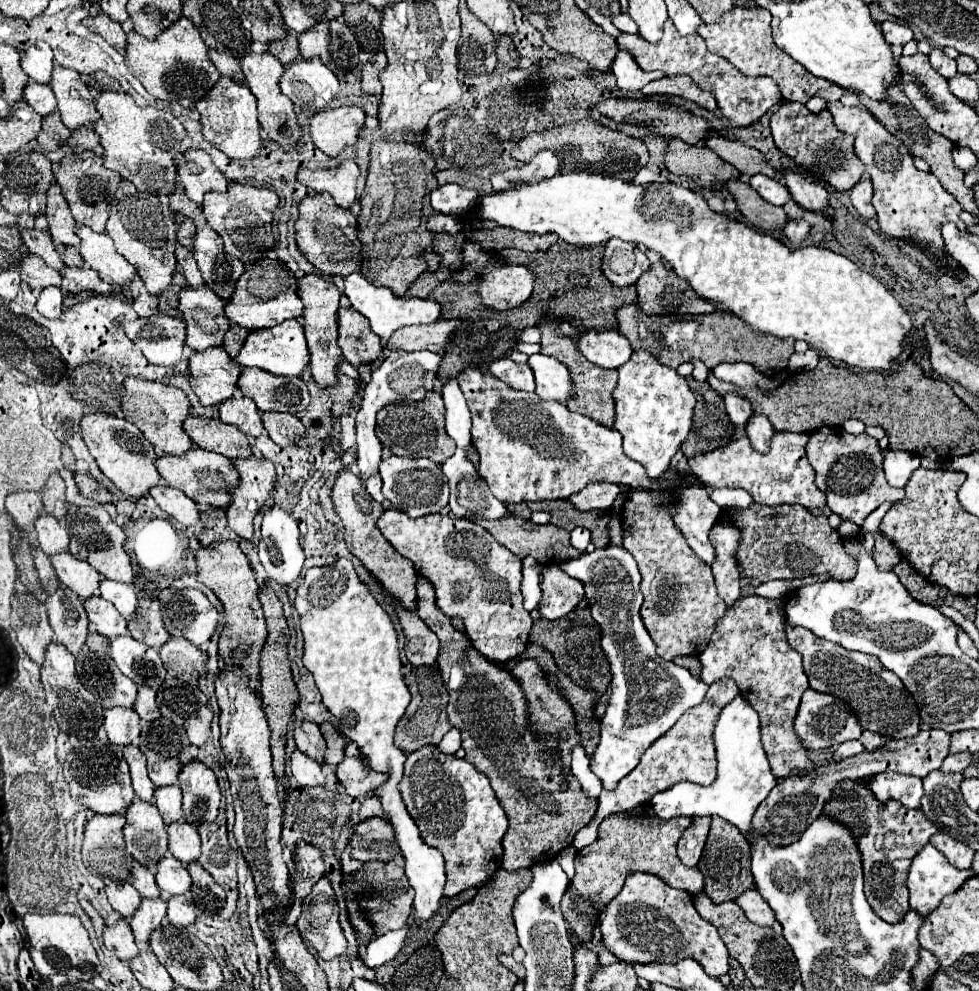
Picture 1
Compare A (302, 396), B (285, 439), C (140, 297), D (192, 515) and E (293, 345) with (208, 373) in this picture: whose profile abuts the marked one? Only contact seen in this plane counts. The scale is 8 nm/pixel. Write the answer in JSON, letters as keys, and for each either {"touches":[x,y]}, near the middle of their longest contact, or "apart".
{"A":{"touches":[239,377]},"B":"apart","C":"apart","D":"apart","E":{"touches":[238,362]}}

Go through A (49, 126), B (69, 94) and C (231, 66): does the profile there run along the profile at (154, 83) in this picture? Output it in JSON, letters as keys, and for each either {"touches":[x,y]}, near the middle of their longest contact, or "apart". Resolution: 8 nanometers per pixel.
{"A":"apart","B":"apart","C":{"touches":[213,63]}}

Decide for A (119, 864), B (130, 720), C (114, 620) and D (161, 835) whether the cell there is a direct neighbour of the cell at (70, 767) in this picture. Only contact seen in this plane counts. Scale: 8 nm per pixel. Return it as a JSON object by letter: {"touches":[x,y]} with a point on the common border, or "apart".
{"A":{"touches":[110,814]},"B":{"touches":[111,741]},"C":"apart","D":{"touches":[129,805]}}

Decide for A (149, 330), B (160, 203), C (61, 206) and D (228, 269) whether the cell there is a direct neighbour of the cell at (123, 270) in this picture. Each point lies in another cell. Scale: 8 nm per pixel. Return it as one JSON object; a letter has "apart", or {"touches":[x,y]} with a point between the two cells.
{"A":"apart","B":{"touches":[122,254]},"C":{"touches":[79,237]},"D":"apart"}

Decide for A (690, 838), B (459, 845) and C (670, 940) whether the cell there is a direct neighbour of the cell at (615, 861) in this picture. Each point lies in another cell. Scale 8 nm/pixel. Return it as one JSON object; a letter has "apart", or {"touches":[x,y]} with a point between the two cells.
{"A":{"touches":[676,847]},"B":"apart","C":{"touches":[651,874]}}

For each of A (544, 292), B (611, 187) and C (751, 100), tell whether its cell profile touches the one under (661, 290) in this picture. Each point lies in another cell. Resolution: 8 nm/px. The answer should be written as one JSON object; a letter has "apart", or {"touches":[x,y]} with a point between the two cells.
{"A":{"touches":[636,293]},"B":{"touches":[689,284]},"C":"apart"}

